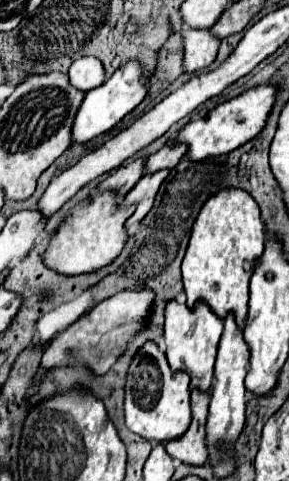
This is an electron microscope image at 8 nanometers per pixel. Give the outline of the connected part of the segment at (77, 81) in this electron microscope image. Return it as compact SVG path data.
M95 57L77 59L69 69L69 81L79 91L91 91L91 89L103 85L105 83L103 63L99 63L99 59L95 59Z

